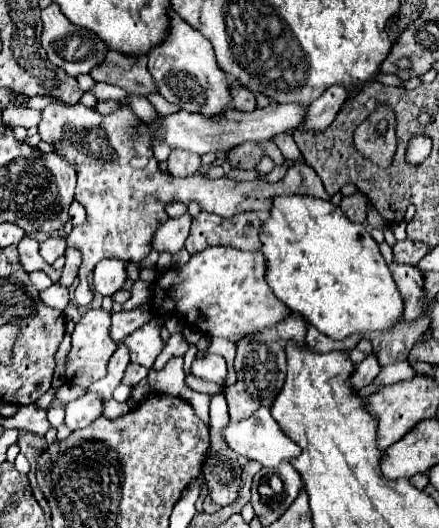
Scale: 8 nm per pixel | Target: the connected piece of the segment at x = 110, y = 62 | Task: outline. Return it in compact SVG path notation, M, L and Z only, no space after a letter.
M112 51L102 65L92 69L90 75L94 81L124 87L130 95L148 97L150 93L156 93L156 85L150 77L146 57L138 57L138 61L134 61L134 57Z

